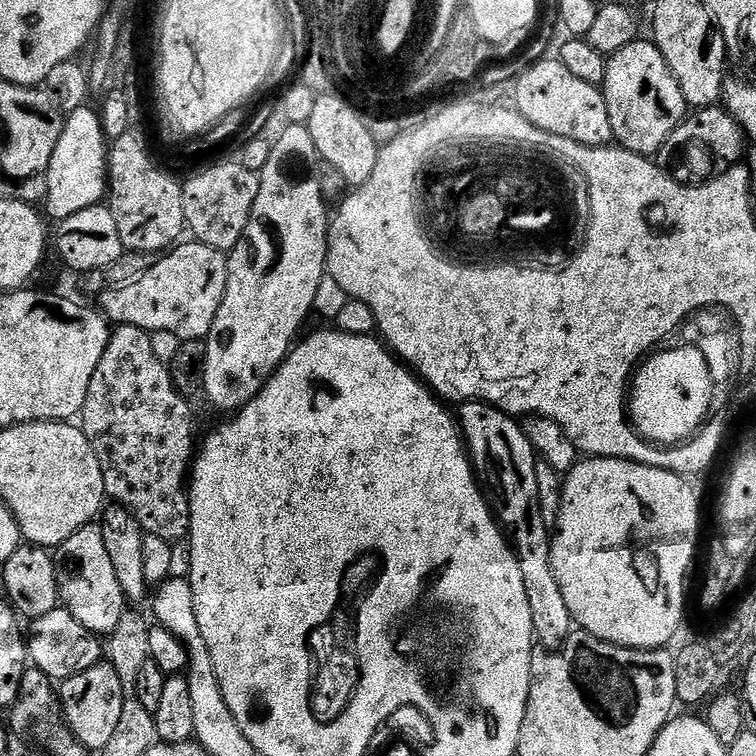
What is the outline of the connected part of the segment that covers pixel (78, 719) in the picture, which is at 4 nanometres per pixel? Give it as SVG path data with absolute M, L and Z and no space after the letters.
M110 662L95 664L90 670L63 681L58 688L62 714L76 739L89 750L103 750L110 746L110 738L118 731L124 710L124 687L118 670Z

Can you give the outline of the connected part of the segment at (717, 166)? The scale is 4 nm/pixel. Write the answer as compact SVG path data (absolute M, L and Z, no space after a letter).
M723 107L701 108L693 111L676 127L658 156L664 161L670 159L675 152L680 152L680 165L677 166L675 175L680 178L693 176L696 179L693 181L707 182L713 177L720 178L725 172L733 171L739 165L736 164L739 160L741 163L746 152L744 144L746 145L746 137L740 129L740 123Z

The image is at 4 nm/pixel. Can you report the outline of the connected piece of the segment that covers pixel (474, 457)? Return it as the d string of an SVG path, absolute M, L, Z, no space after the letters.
M464 402L459 408L458 424L470 459L486 488L488 483L487 491L490 493L495 515L506 529L514 545L516 558L522 566L522 574L526 578L526 588L530 594L537 641L545 649L559 650L573 636L574 621L552 565L550 526L542 518L540 509L537 454L530 446L523 427L499 407L487 402Z

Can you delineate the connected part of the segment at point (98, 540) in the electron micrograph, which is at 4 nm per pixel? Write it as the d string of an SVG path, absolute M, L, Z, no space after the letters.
M95 523L88 524L80 532L75 532L67 542L62 545L63 551L68 552L92 552L88 556L88 564L84 564L80 568L81 576L64 576L61 586L60 595L62 597L63 607L70 610L70 614L74 614L74 618L78 618L78 622L82 622L82 626L86 626L86 630L97 634L111 634L118 626L118 622L122 622L126 611L126 601L122 592L122 585L118 582L118 577L114 572L114 566L111 565L110 556L104 549L101 529Z

